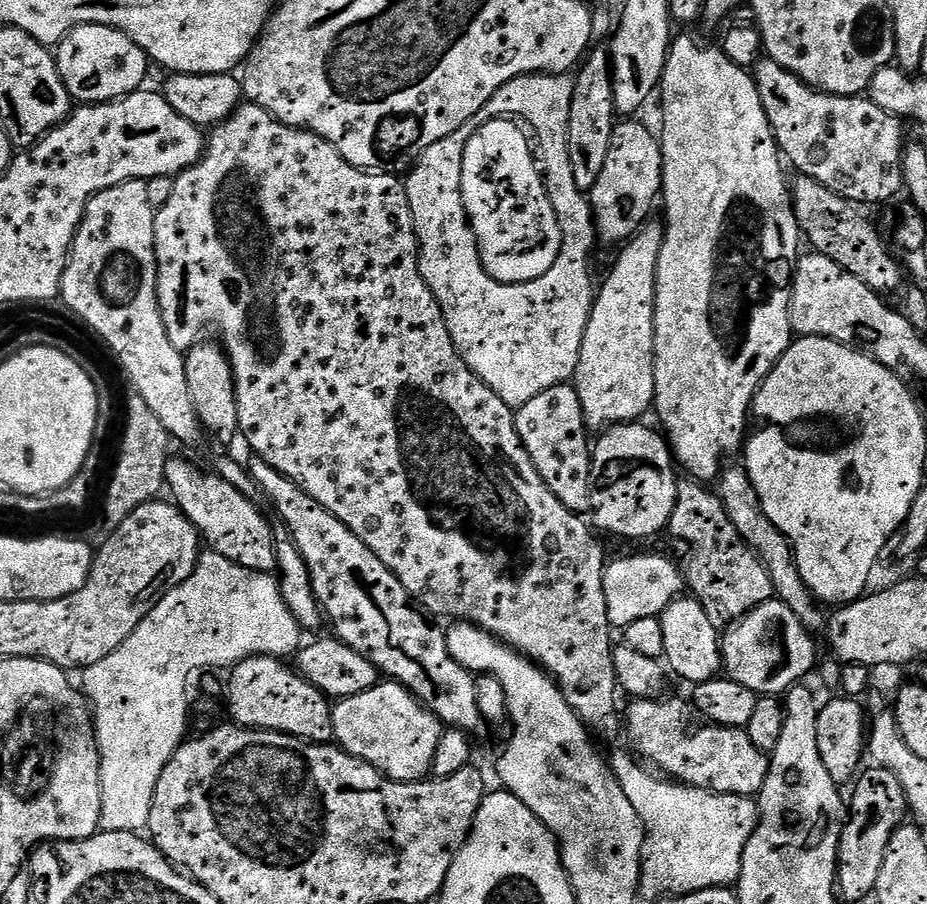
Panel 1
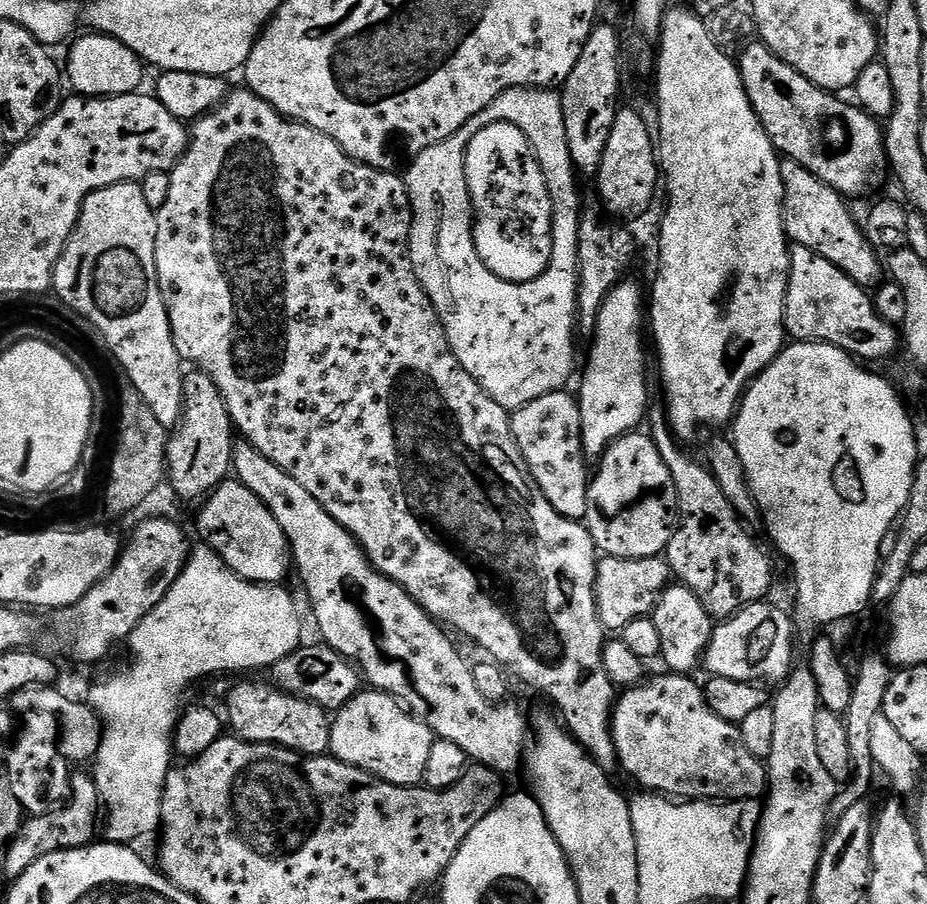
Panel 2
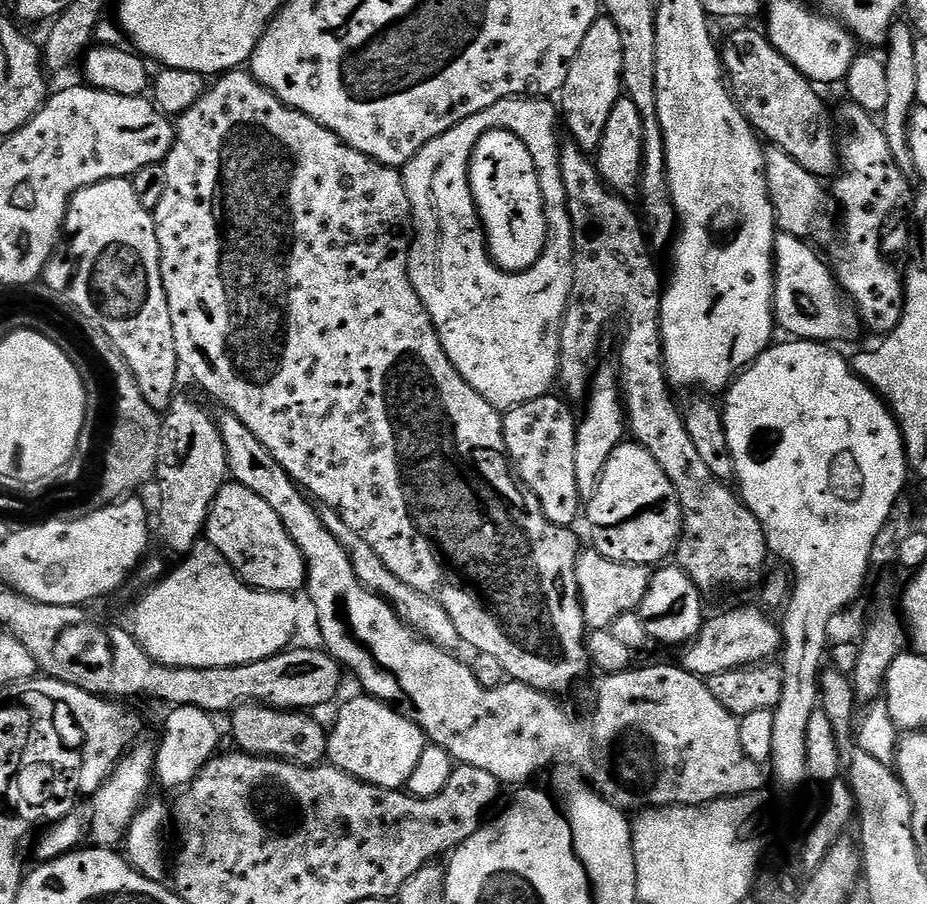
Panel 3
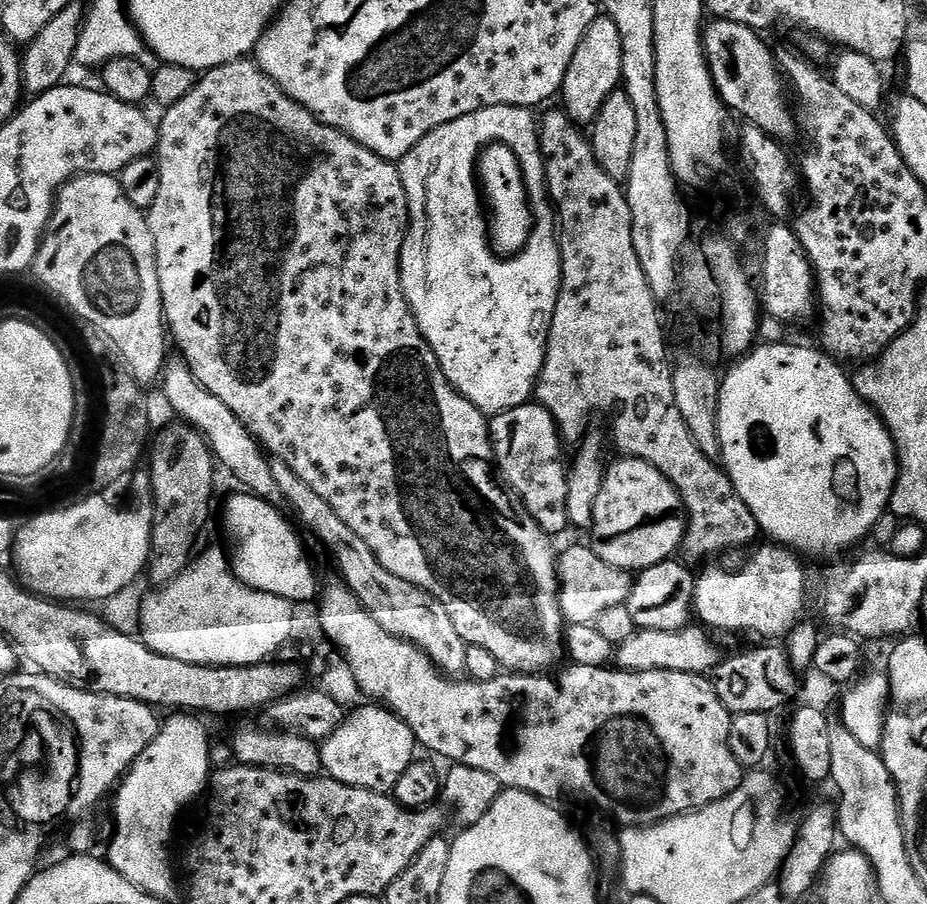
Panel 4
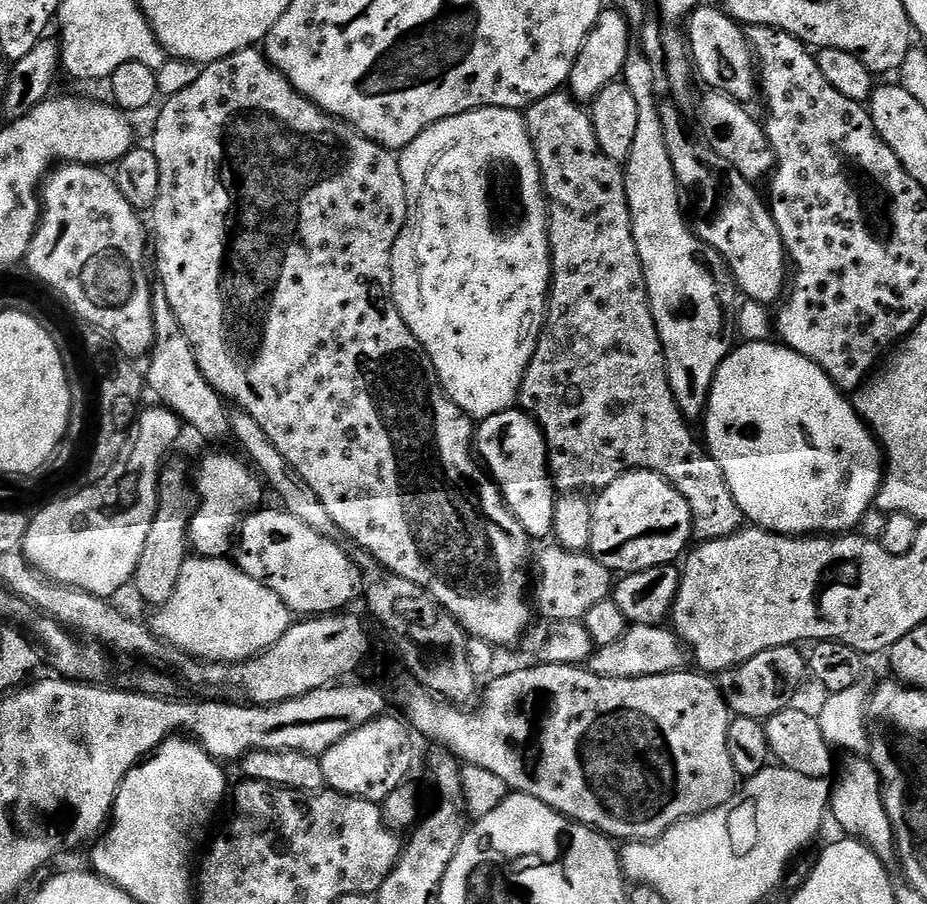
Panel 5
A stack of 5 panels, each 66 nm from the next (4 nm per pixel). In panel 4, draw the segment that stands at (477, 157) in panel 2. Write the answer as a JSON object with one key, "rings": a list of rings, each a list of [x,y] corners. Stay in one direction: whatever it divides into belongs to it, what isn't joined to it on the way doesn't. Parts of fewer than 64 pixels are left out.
{"rings":[[[504,144],[489,145],[478,161],[478,176],[490,207],[490,240],[493,249],[499,255],[513,256],[528,244],[534,223],[526,174],[520,160],[512,148]]]}

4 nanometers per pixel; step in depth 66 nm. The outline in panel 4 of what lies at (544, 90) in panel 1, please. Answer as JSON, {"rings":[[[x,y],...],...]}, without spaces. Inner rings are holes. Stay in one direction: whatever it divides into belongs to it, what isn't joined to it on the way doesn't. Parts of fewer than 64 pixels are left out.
{"rings":[[[486,106],[482,110],[474,110],[474,114],[466,114],[462,118],[454,118],[454,122],[446,122],[446,126],[438,126],[434,130],[430,130],[430,134],[428,138],[424,139],[422,142],[418,142],[418,146],[414,146],[414,150],[410,150],[410,154],[406,154],[398,161],[398,167],[400,169],[400,177],[402,178],[402,186],[407,192],[408,196],[408,218],[409,218],[409,226],[408,233],[406,234],[406,238],[404,239],[404,252],[400,256],[400,281],[402,282],[402,290],[404,291],[404,297],[406,298],[406,302],[410,306],[410,310],[414,314],[414,318],[416,319],[416,325],[420,328],[420,333],[424,335],[428,340],[428,345],[430,346],[430,350],[434,350],[434,354],[438,358],[438,362],[442,366],[442,370],[446,374],[446,378],[452,384],[452,387],[456,389],[457,392],[466,397],[470,402],[474,402],[474,406],[478,406],[478,410],[482,410],[489,417],[496,416],[499,412],[505,412],[506,410],[510,410],[511,408],[517,408],[518,406],[522,406],[523,404],[529,403],[533,399],[535,390],[536,390],[536,379],[540,377],[540,371],[542,370],[542,366],[544,365],[544,359],[546,358],[546,350],[548,349],[548,328],[552,325],[552,319],[554,318],[554,308],[558,306],[558,294],[560,293],[560,283],[562,282],[562,258],[560,257],[560,237],[558,235],[558,221],[556,218],[556,213],[554,211],[553,205],[549,203],[550,197],[548,194],[548,190],[546,187],[546,179],[544,174],[544,155],[540,152],[540,129],[538,127],[538,116],[533,109],[530,108],[519,108],[518,106]],[[493,144],[504,144],[514,151],[517,158],[520,160],[520,164],[526,173],[527,179],[527,189],[530,193],[531,200],[531,210],[534,217],[534,223],[532,226],[532,233],[529,234],[528,244],[525,245],[520,252],[517,252],[511,258],[501,258],[493,249],[493,245],[490,243],[490,224],[486,219],[486,208],[482,203],[482,192],[478,187],[478,161],[481,157],[481,153],[484,152],[489,145]]]}

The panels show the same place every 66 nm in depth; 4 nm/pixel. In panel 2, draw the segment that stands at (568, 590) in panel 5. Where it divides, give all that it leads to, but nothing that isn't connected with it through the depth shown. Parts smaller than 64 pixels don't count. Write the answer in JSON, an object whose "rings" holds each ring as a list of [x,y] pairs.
{"rings":[[[604,556],[596,565],[596,601],[598,602],[600,621],[604,623],[605,629],[609,633],[616,634],[638,618],[651,617],[652,613],[656,611],[656,603],[664,595],[664,591],[670,587],[672,579],[672,570],[668,567],[667,559],[660,556],[651,556],[641,560]]]}

